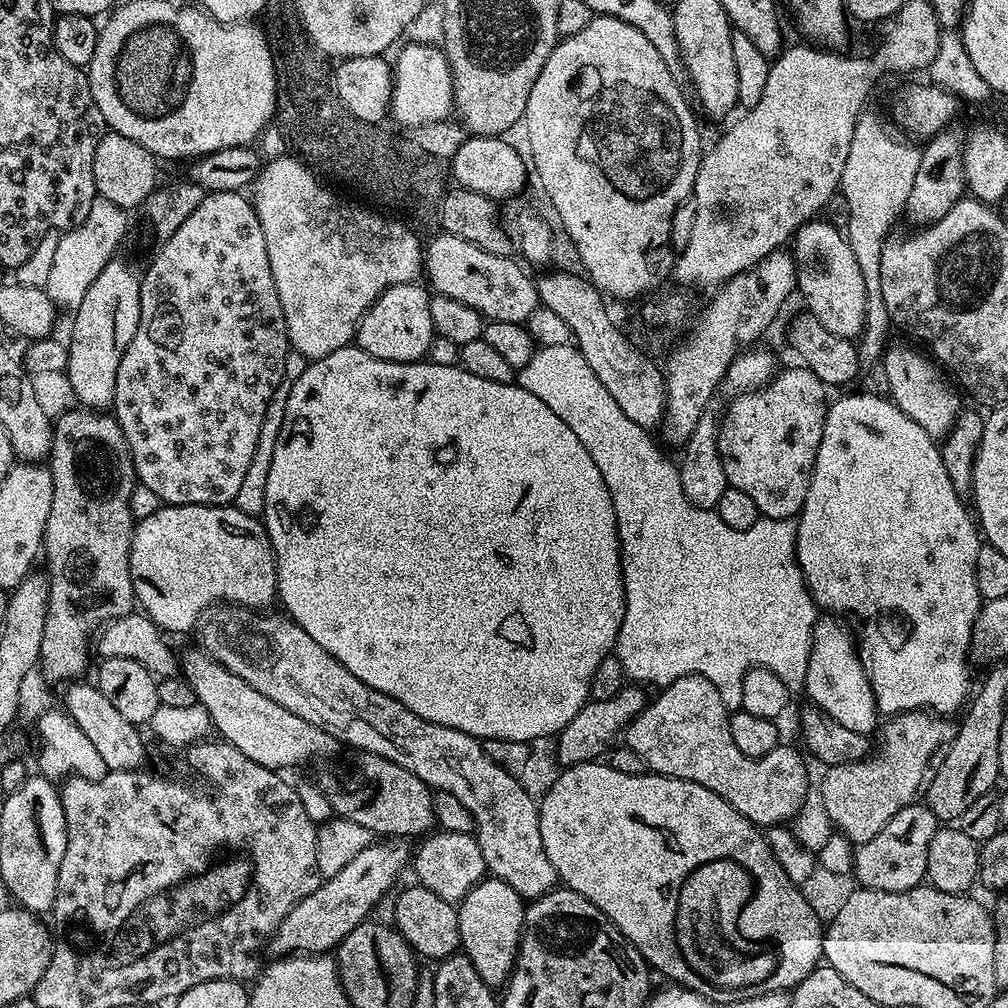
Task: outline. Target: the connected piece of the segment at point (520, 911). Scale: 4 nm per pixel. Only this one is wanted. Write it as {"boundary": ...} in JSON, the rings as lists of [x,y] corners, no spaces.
{"boundary":[[[495,878],[479,880],[458,905],[460,948],[463,955],[468,956],[470,962],[474,962],[478,978],[482,978],[482,982],[486,982],[493,990],[507,985],[512,967],[516,964],[520,933],[524,931],[525,907],[524,897],[517,894],[514,886],[506,886],[506,882]]]}

